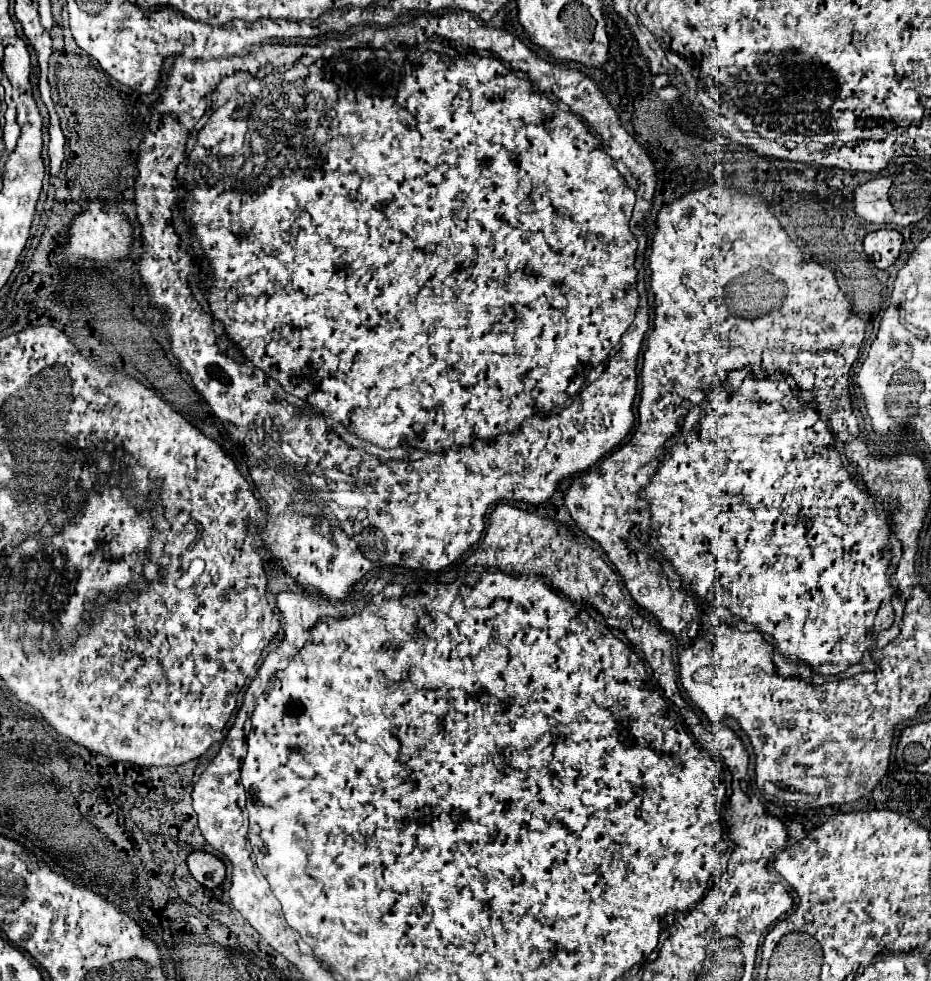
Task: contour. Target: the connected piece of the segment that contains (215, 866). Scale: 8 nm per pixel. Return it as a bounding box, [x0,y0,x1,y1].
[186,851,224,887]

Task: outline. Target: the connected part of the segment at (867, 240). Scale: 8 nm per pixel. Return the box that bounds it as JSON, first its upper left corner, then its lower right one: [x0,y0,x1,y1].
[864,227,904,269]

